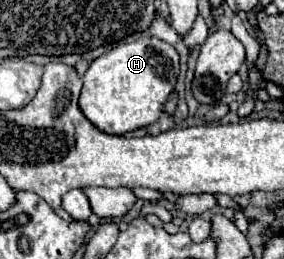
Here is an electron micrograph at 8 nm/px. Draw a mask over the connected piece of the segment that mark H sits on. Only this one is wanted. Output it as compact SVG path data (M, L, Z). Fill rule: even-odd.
M139 37L115 45L97 57L83 75L79 107L83 115L101 131L123 135L155 123L161 107L173 91L179 75L179 53L173 45L157 37Z

